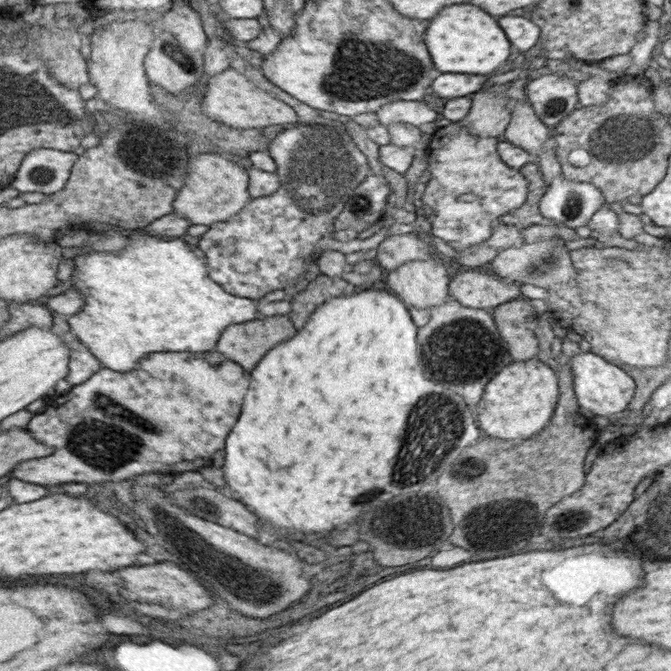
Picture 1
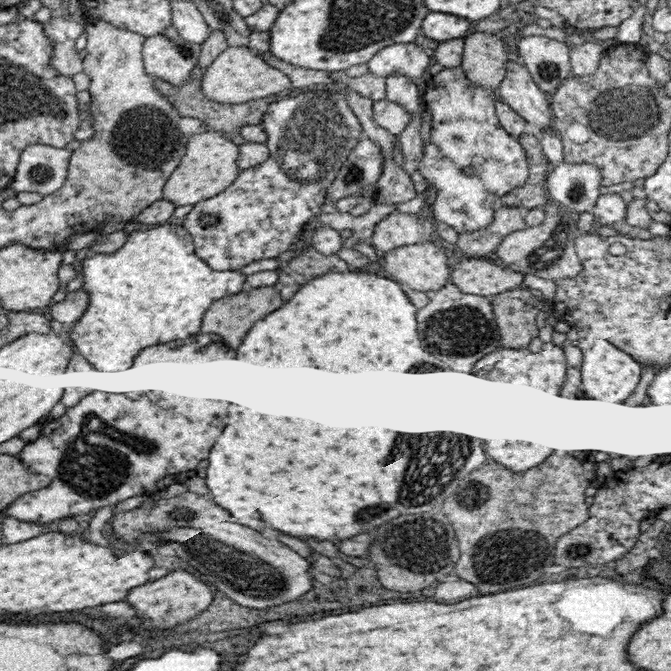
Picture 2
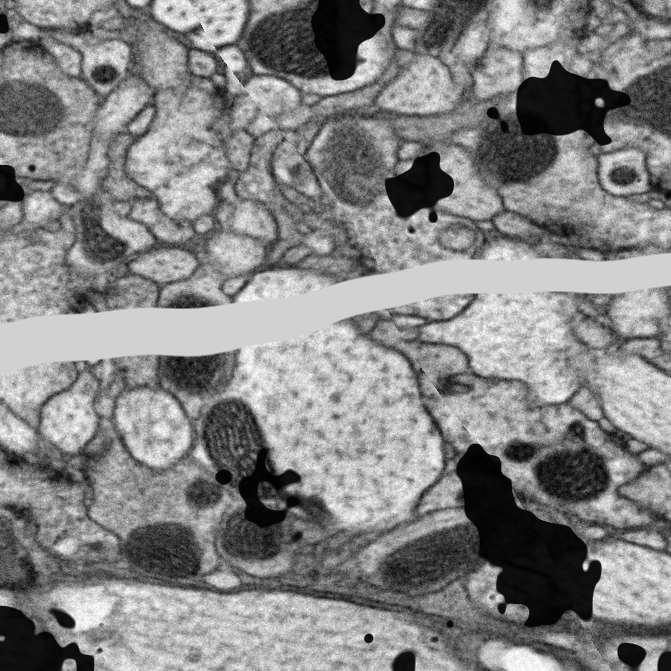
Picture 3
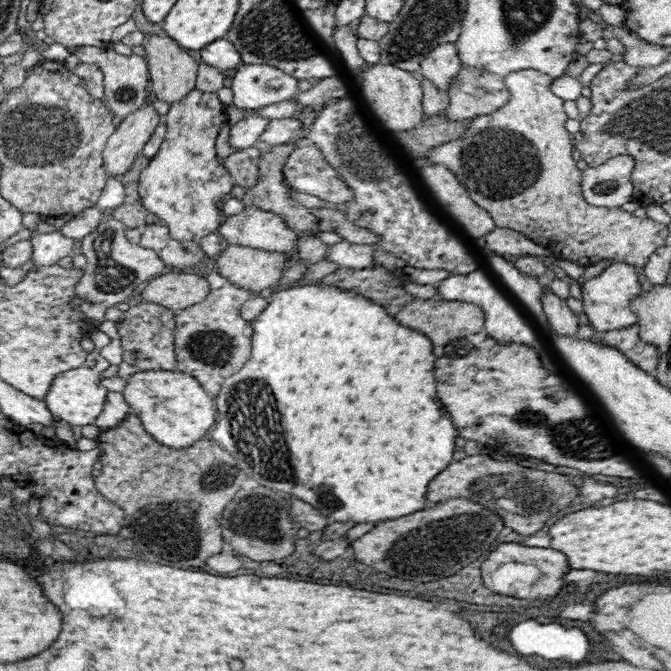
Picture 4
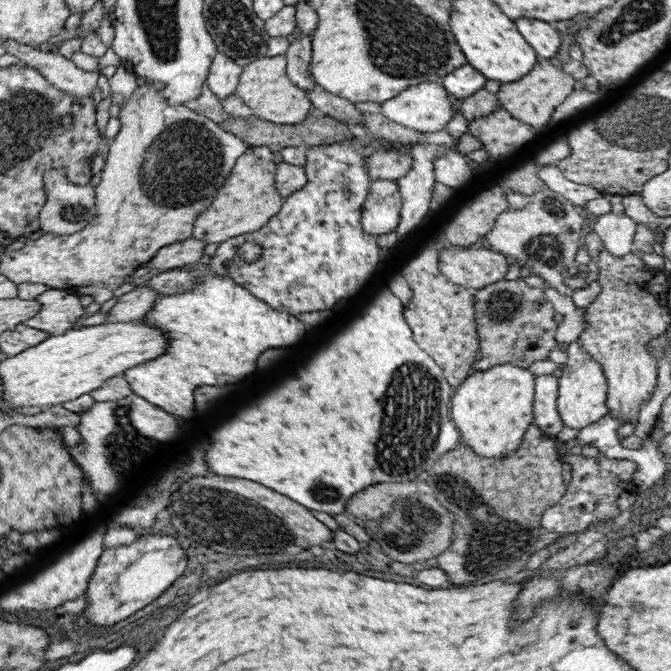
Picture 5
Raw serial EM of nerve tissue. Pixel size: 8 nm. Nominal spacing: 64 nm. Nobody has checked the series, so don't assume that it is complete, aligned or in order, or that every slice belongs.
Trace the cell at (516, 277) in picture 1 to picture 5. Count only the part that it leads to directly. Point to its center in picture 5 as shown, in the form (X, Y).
(545, 236)

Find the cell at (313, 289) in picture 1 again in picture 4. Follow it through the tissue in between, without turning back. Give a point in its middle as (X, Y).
(379, 286)

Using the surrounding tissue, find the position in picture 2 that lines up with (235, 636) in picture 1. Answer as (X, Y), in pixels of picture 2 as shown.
(237, 626)

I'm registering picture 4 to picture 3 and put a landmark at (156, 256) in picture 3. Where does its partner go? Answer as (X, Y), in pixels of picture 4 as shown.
(167, 283)

